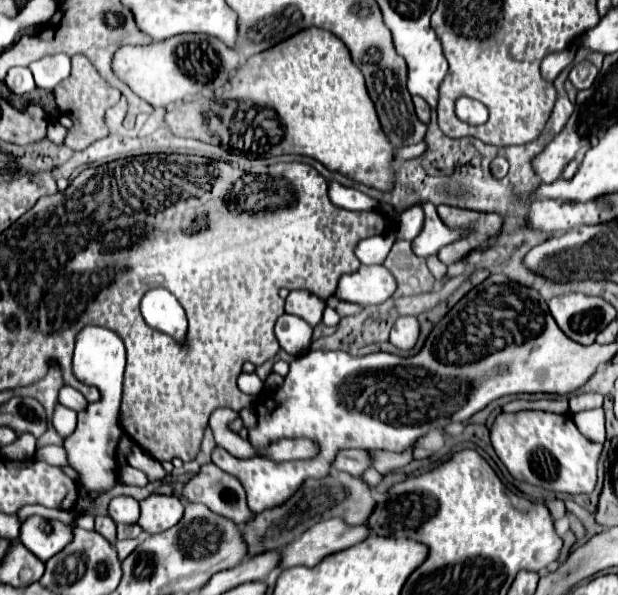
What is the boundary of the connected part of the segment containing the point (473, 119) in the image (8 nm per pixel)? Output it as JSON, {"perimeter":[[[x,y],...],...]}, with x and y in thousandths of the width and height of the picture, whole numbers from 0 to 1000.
{"perimeter":[[[744,165],[738,171],[738,192],[744,202],[764,212],[783,208],[790,202],[790,185],[773,168],[761,168],[761,165]]]}

